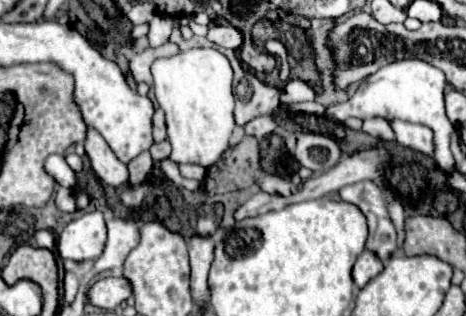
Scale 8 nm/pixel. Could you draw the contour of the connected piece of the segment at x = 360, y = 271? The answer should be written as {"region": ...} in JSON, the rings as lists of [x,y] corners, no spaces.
{"region":[[[364,250],[358,256],[358,260],[356,260],[354,268],[352,268],[352,278],[354,278],[356,286],[362,288],[368,280],[372,280],[374,276],[378,276],[382,272],[382,268],[384,268],[384,262],[378,260],[378,256],[374,256],[374,252]]]}

